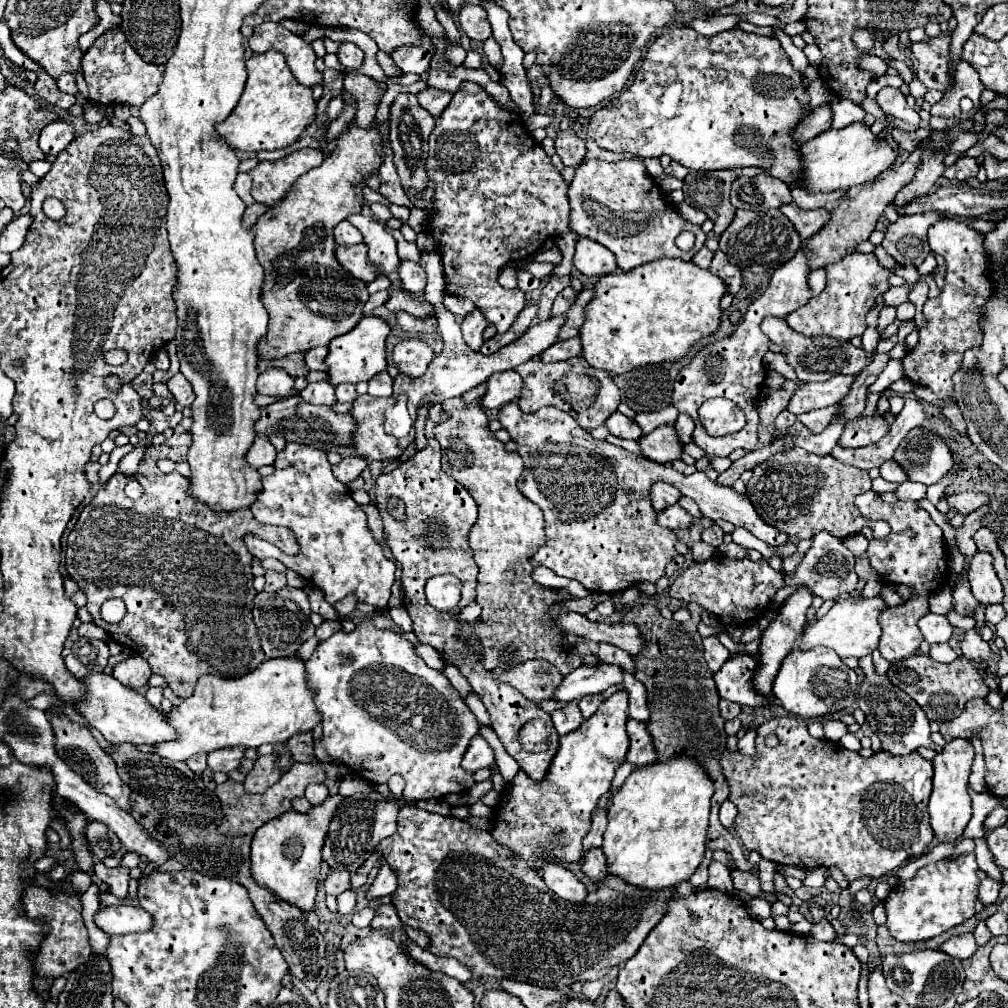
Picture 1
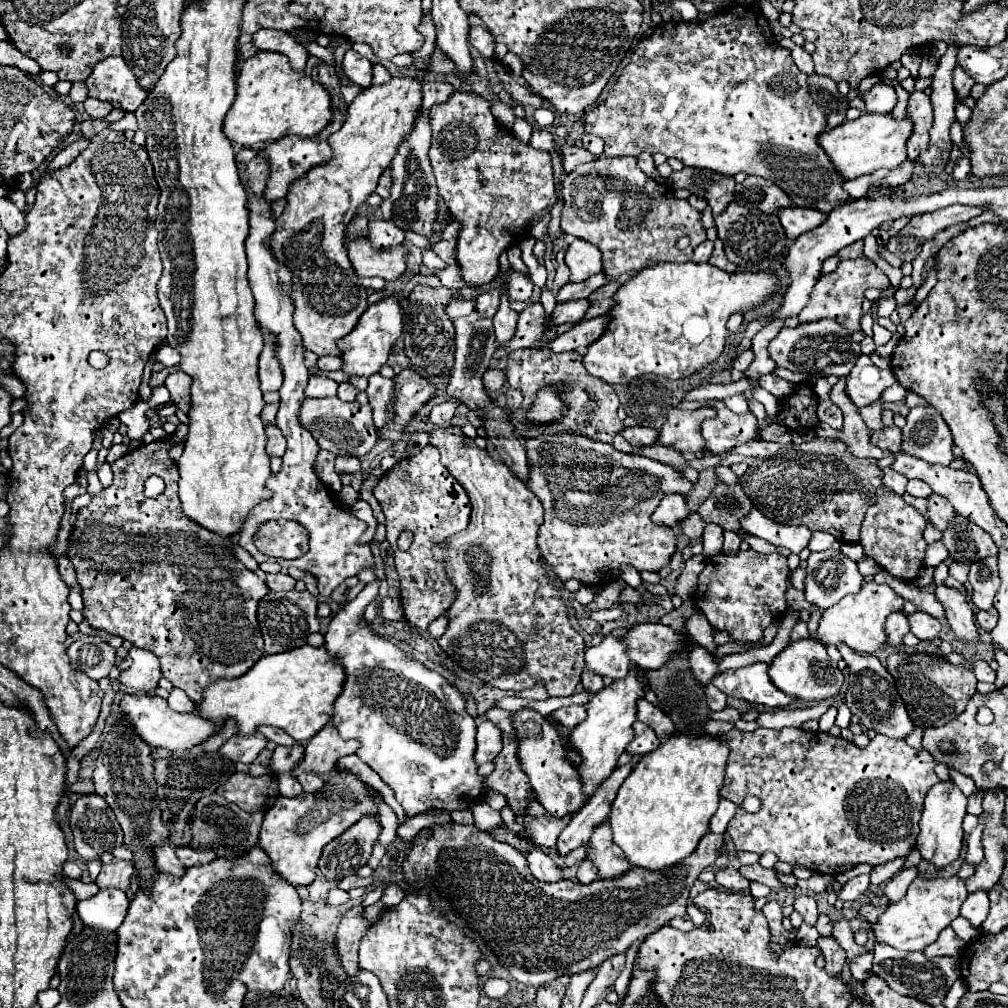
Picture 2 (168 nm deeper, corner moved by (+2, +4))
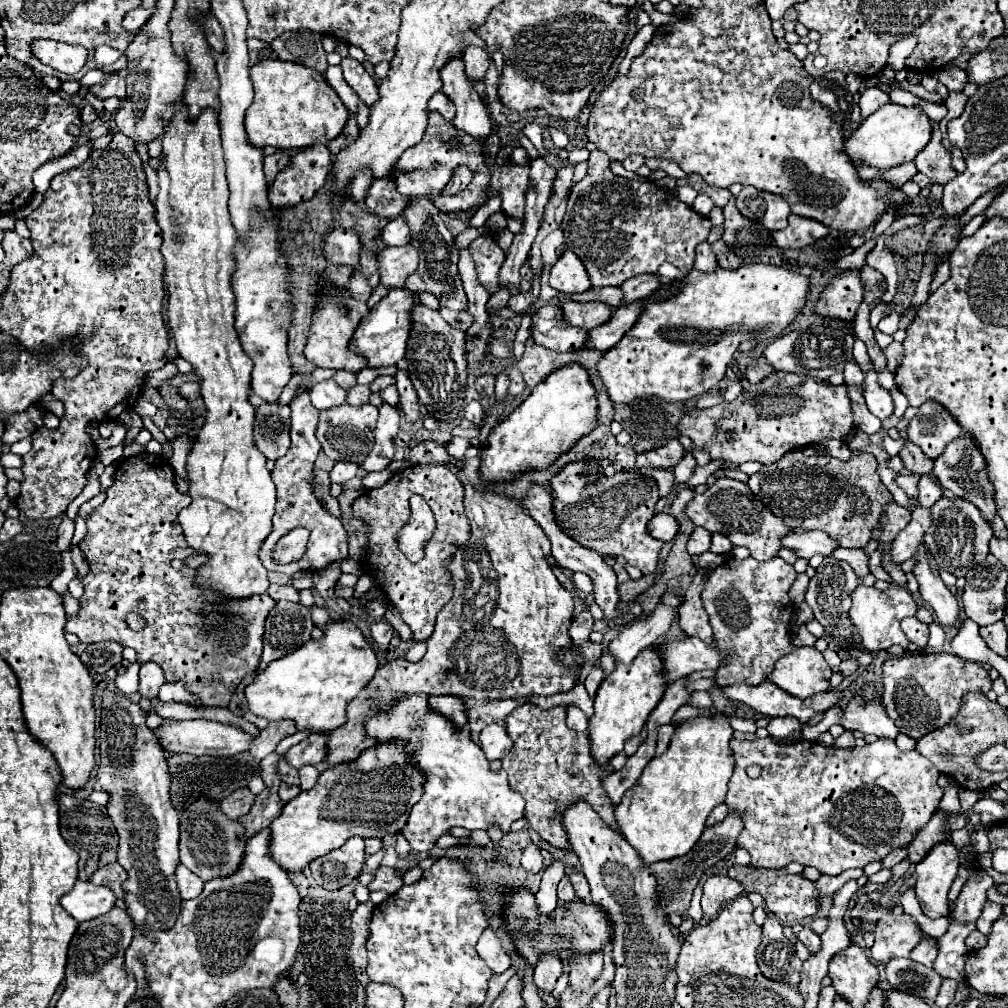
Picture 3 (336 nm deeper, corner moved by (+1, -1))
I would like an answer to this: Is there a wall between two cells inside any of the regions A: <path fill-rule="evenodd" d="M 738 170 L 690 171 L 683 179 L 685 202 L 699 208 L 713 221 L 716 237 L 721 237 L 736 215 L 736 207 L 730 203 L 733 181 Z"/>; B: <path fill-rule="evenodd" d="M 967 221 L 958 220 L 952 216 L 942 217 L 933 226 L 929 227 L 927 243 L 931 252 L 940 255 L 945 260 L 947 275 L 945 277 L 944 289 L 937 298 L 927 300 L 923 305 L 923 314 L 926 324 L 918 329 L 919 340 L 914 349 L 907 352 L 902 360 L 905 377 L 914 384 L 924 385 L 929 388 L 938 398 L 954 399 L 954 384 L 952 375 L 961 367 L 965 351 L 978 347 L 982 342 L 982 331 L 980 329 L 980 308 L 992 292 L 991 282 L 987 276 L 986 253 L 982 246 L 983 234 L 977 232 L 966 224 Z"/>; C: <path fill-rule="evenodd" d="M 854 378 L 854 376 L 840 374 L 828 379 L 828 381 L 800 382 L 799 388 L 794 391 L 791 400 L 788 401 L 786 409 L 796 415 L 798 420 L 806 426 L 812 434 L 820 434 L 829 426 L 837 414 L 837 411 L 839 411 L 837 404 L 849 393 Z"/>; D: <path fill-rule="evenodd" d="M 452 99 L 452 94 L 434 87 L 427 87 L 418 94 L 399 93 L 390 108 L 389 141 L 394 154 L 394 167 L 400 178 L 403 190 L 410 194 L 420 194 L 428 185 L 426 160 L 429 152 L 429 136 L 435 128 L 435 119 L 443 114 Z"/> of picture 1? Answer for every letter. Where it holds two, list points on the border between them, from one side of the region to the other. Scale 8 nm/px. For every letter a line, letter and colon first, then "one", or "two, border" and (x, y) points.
A: one
B: one
C: two, border (836, 404), (814, 408), (796, 416)
D: two, border (417, 94), (417, 101), (434, 119)

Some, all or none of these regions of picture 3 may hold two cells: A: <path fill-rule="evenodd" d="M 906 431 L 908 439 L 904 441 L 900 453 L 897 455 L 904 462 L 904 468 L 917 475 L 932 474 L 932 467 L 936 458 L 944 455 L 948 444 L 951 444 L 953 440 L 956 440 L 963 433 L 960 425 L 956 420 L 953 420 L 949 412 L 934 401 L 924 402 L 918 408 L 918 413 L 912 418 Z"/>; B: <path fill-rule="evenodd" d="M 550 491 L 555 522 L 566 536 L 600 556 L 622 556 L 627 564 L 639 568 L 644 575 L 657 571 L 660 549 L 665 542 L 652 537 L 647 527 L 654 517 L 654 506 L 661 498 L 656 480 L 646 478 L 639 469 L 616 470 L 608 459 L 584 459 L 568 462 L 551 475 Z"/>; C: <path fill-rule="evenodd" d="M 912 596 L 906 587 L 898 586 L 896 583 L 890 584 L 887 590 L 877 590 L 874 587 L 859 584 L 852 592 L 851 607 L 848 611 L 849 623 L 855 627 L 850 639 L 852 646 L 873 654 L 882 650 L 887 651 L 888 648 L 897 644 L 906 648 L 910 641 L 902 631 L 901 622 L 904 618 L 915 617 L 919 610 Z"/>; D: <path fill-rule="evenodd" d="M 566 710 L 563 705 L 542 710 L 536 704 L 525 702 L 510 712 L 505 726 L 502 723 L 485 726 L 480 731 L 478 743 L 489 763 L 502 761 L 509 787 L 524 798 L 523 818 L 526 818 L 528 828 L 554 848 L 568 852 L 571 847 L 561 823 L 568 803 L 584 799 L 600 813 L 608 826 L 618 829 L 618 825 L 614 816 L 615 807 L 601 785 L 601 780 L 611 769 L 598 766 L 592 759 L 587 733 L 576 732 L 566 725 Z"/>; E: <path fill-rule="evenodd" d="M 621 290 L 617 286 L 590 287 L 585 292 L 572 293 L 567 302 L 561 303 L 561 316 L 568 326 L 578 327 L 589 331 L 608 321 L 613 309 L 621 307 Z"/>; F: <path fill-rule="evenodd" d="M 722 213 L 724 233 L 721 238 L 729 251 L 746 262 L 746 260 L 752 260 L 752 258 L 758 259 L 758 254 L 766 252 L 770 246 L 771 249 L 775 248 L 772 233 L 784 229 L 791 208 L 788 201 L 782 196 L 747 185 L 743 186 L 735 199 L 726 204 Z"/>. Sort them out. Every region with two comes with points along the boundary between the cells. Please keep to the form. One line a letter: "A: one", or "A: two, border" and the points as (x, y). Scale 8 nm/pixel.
A: two, border (907, 440), (911, 440), (933, 461)
B: one
C: one
D: two, border (505, 726), (505, 731), (512, 741), (512, 745), (501, 760)
E: two, border (569, 300), (572, 299), (580, 302), (601, 301), (607, 303), (612, 309)
F: two, border (735, 199), (735, 206), (743, 215), (761, 223), (772, 231)

